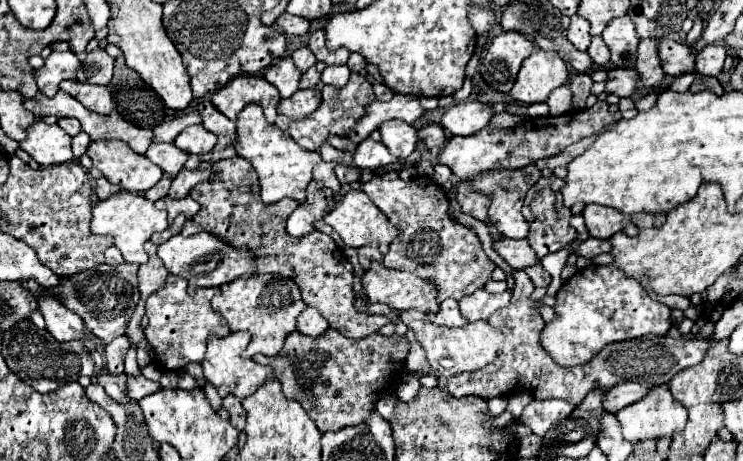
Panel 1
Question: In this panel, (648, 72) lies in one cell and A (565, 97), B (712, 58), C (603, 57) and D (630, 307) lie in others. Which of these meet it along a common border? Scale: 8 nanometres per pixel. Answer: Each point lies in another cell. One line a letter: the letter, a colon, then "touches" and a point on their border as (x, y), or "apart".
A: apart
B: apart
C: apart
D: apart

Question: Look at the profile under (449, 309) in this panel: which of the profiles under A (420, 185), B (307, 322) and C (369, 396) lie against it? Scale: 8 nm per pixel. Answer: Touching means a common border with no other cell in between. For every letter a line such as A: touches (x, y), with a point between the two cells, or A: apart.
A: touches (449, 298)
B: apart
C: apart

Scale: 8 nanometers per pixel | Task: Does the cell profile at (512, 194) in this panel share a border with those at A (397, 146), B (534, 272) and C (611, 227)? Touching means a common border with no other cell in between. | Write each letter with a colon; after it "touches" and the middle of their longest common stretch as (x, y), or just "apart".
A: apart
B: apart
C: apart

